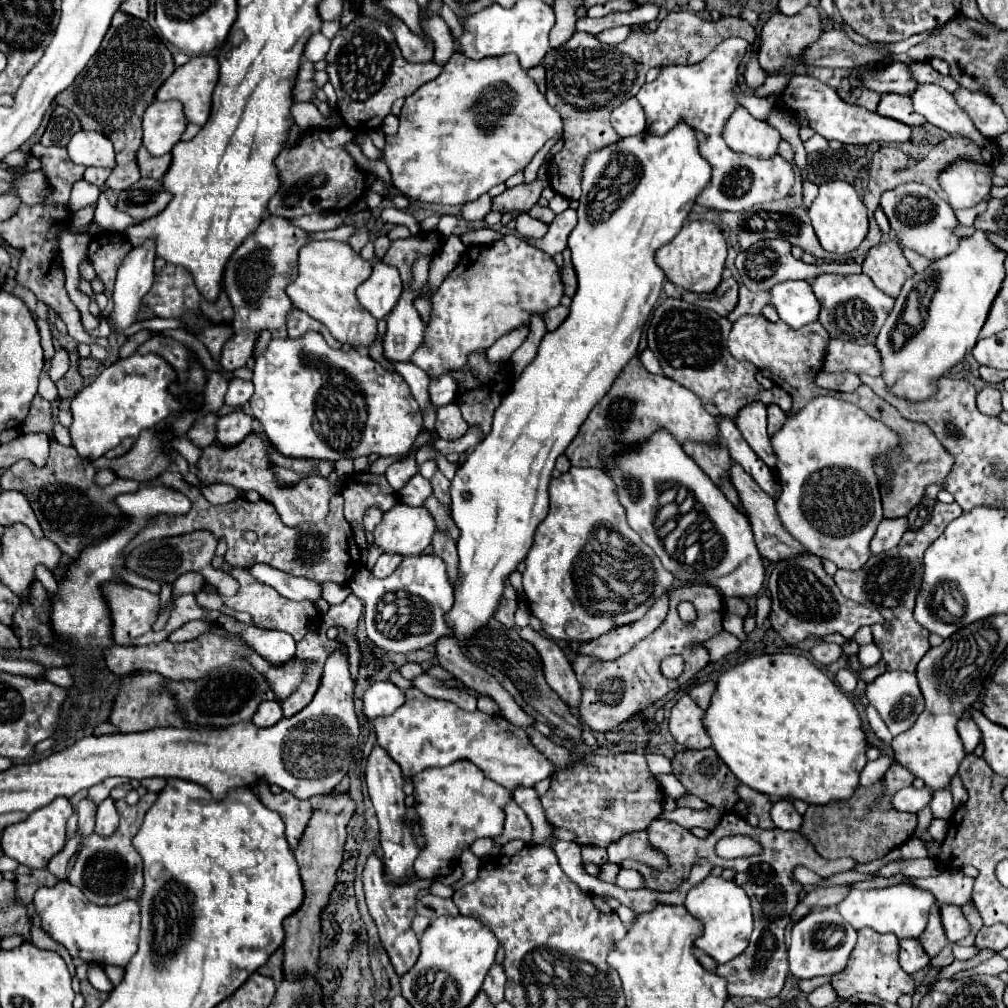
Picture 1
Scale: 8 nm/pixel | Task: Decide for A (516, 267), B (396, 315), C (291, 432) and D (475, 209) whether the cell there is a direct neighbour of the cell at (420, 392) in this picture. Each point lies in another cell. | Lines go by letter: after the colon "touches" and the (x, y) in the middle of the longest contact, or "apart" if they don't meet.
A: touches (420, 368)
B: touches (401, 362)
C: touches (410, 389)
D: apart

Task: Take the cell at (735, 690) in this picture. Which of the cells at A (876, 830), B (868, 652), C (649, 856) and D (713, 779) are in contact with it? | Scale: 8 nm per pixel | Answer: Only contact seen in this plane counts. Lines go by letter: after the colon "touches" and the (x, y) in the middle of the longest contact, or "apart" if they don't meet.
A: touches (835, 799)
B: apart
C: apart
D: touches (725, 764)

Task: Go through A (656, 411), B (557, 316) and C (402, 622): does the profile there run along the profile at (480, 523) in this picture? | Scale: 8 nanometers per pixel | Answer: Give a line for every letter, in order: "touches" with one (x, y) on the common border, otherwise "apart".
A: touches (593, 407)
B: touches (561, 323)
C: touches (448, 610)

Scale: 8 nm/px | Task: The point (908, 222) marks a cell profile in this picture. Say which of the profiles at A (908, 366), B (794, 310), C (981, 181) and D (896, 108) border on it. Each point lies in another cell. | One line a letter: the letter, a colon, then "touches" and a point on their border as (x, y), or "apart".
A: touches (949, 253)
B: apart
C: touches (945, 199)
D: apart

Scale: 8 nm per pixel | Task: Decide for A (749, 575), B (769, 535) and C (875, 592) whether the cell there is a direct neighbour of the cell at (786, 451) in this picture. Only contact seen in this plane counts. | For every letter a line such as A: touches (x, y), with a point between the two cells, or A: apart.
A: apart
B: touches (786, 528)
C: touches (855, 569)

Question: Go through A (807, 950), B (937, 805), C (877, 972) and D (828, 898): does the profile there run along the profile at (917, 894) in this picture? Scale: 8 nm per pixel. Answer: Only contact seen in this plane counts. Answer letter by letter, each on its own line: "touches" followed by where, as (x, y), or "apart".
A: touches (845, 920)
B: apart
C: touches (879, 931)
D: touches (845, 897)

